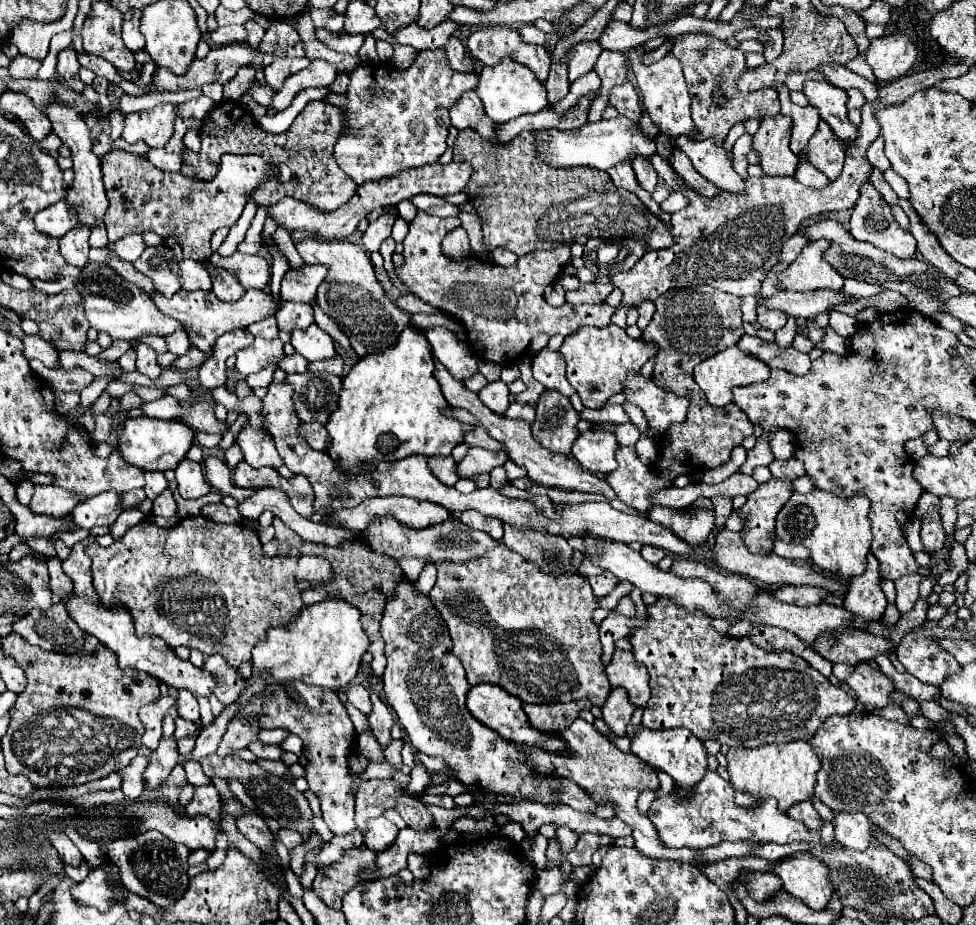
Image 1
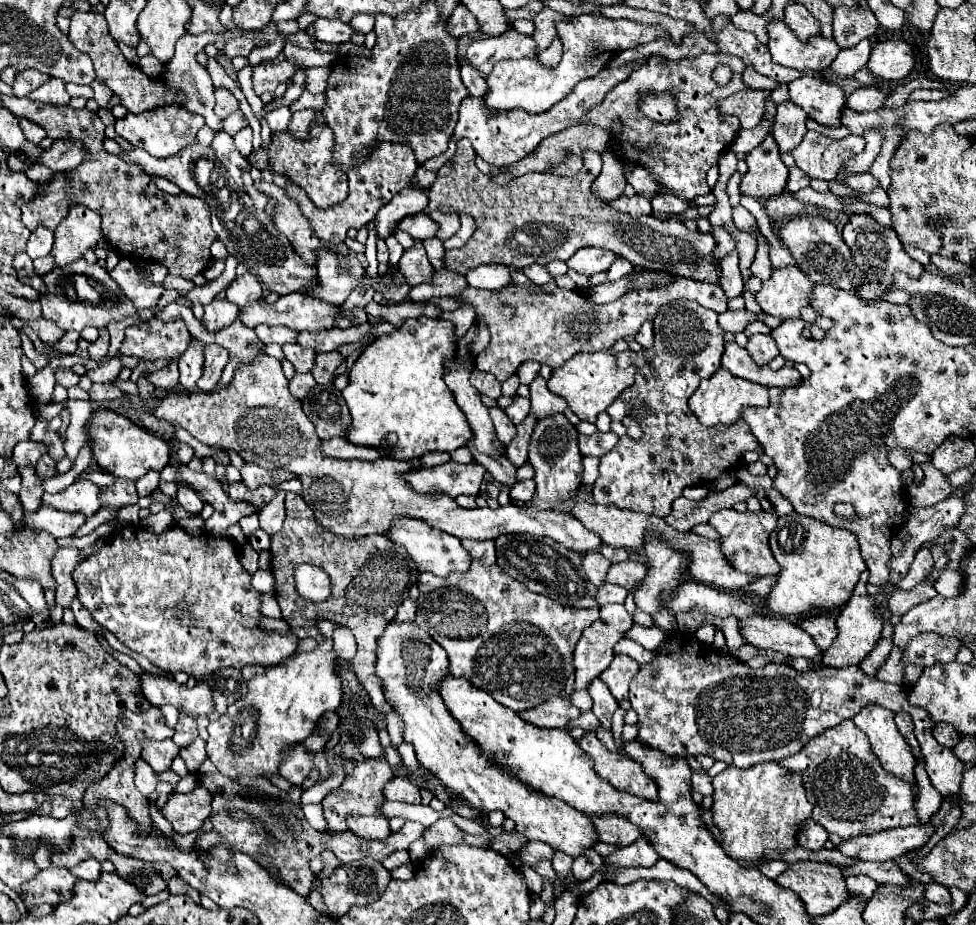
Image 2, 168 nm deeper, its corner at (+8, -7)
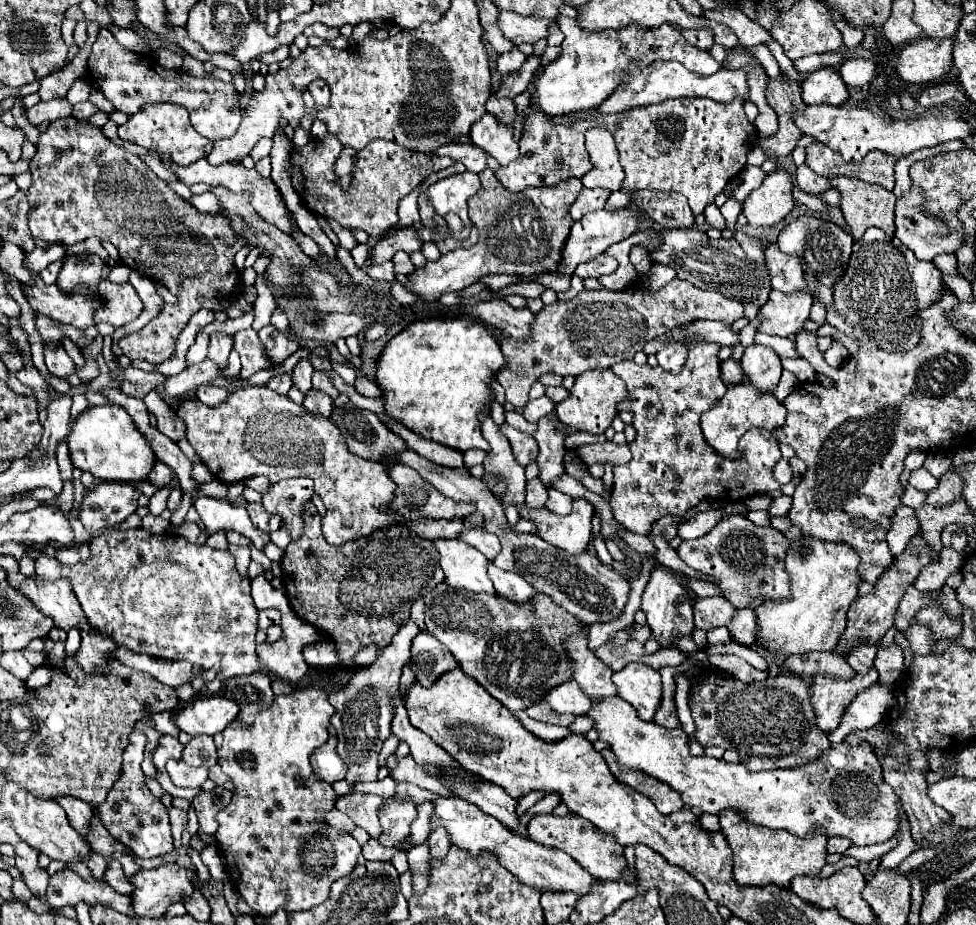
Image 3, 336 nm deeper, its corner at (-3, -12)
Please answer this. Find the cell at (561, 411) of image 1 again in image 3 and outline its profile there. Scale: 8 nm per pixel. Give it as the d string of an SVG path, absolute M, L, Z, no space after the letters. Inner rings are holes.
M573 499L573 511L569 515L557 515L549 509L525 509L519 511L523 517L537 523L537 533L555 547L563 551L573 551L573 555L587 549L591 539L591 517L595 507L585 499Z

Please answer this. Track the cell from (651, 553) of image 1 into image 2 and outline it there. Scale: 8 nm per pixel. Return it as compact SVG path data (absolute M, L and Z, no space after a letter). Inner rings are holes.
M624 560L618 564L612 564L608 574L606 574L606 582L622 586L622 588L634 588L642 578L646 576L646 566L634 560Z

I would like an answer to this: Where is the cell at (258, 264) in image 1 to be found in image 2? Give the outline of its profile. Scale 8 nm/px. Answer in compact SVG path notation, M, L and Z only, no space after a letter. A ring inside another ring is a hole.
M244 274L242 278L236 278L228 290L226 290L226 298L230 302L234 302L236 306L244 308L248 306L250 302L256 302L262 298L262 286L258 282L258 278L254 274Z

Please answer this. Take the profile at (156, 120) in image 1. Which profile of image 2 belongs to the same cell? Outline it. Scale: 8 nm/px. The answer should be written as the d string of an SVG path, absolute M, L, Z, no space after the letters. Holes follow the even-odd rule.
M168 106L168 108L154 108L148 112L132 114L128 112L124 118L116 120L116 132L136 148L144 148L148 154L156 158L170 158L178 156L182 148L190 146L196 140L196 132L204 126L204 118L198 114L192 114L184 108L178 106Z

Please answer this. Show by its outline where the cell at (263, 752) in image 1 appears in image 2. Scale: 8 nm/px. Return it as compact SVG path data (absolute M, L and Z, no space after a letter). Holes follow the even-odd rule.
M298 746L298 748L290 750L288 756L284 758L284 762L280 764L280 774L286 780L290 780L292 784L300 786L308 778L310 770L316 768L314 758L316 758L316 754L308 752L304 746Z

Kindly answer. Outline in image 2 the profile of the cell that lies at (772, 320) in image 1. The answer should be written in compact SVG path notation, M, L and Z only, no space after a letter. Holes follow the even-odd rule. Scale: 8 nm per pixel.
M754 334L744 348L758 366L768 366L778 356L778 348L770 334Z

